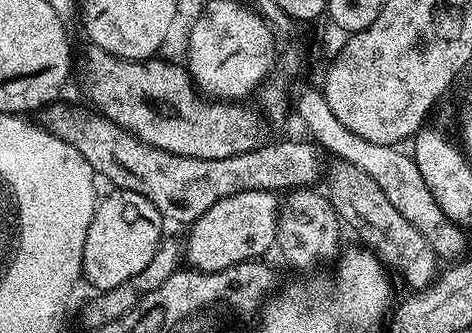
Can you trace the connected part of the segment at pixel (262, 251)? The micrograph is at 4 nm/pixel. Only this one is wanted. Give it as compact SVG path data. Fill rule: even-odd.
M245 190L222 198L190 225L187 244L185 240L186 263L191 263L188 265L196 272L216 272L246 260L266 257L266 252L276 247L280 211L281 200L274 192Z

